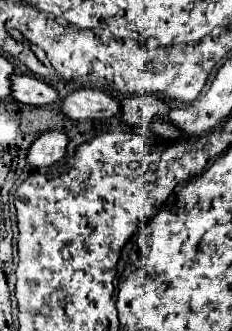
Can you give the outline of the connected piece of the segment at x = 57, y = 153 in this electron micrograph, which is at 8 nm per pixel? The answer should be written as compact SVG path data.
M45 132L29 148L27 162L35 168L51 166L67 154L67 144L69 144L69 138L63 132Z

